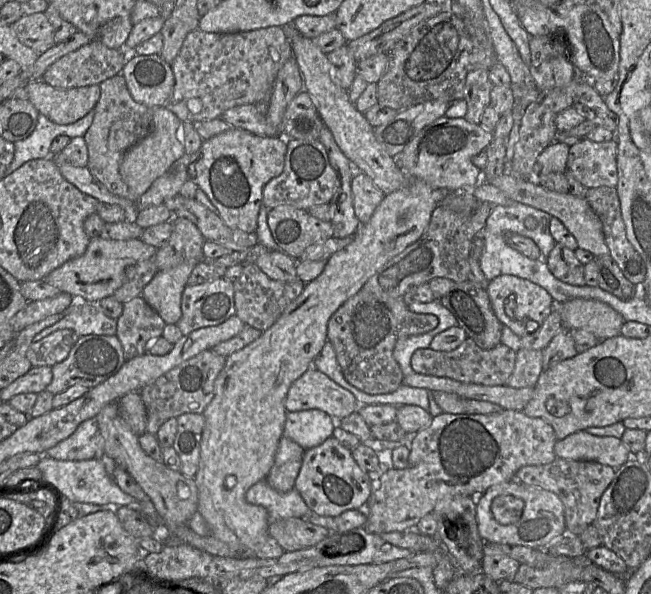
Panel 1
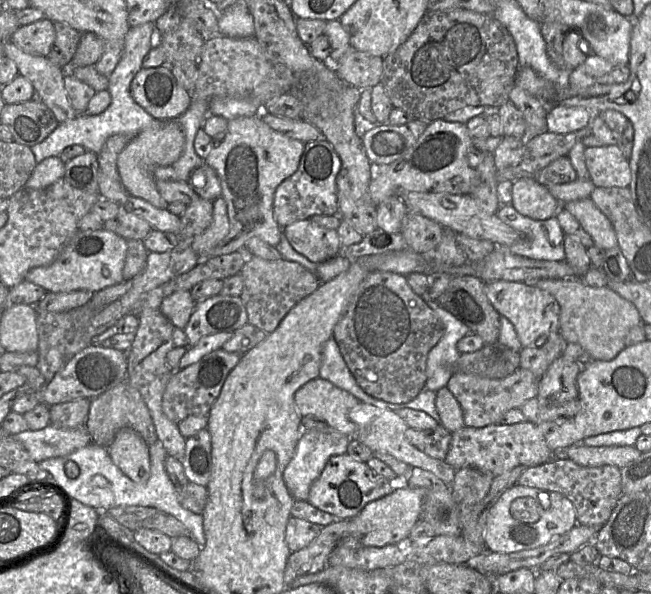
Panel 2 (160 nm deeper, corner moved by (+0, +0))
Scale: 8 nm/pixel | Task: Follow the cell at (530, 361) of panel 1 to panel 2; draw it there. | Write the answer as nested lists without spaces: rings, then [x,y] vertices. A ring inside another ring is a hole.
[[[518,368],[502,379],[489,379],[477,375],[454,373],[446,388],[453,394],[463,411],[464,424],[482,428],[502,423],[505,414],[520,407],[528,400],[537,397],[539,379],[529,370]]]

